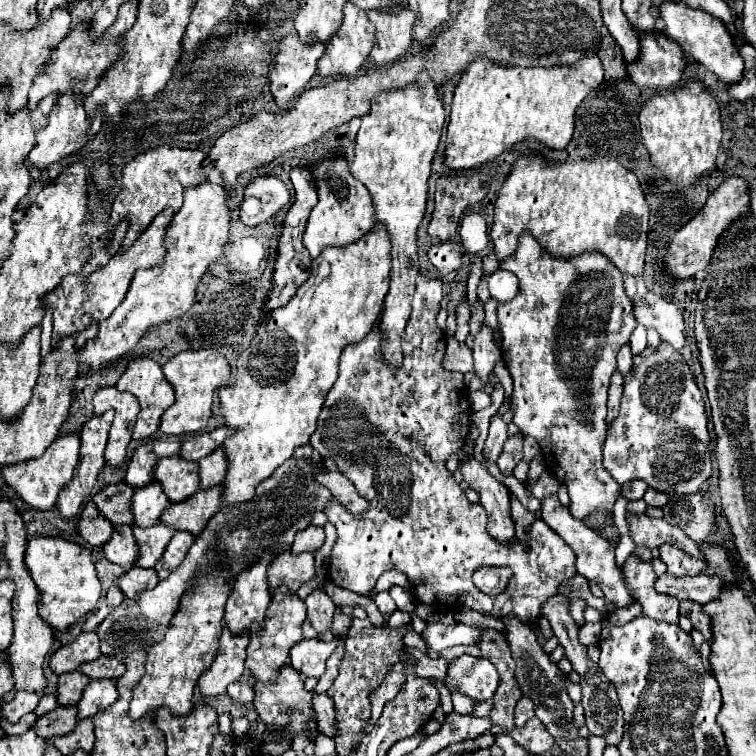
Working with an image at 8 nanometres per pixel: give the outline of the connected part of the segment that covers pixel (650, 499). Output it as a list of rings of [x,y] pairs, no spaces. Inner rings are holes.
[[[647,489],[645,495],[643,495],[643,501],[645,501],[647,505],[651,505],[651,507],[663,507],[663,505],[667,505],[669,495],[667,495],[667,493],[659,493],[659,491],[655,491],[655,489]]]

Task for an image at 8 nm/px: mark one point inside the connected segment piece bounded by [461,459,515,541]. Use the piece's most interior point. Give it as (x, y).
(494, 497)

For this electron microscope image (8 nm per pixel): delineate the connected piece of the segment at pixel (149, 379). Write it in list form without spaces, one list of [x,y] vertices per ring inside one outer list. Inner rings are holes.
[[[133,359],[133,361],[129,363],[129,367],[125,369],[125,373],[119,377],[117,389],[119,389],[119,391],[129,391],[129,393],[133,393],[133,395],[139,399],[141,411],[139,411],[137,423],[135,423],[135,427],[133,427],[133,439],[135,439],[135,441],[141,441],[141,439],[151,437],[151,435],[159,429],[161,415],[163,415],[165,409],[175,401],[171,383],[165,381],[163,371],[161,371],[161,365],[155,363],[153,359]]]

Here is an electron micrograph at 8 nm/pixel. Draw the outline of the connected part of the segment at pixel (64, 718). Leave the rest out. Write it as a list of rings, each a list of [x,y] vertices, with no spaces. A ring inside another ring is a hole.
[[[57,707],[51,713],[37,717],[33,723],[33,731],[43,739],[53,739],[57,735],[67,735],[77,725],[77,709],[75,707]]]

